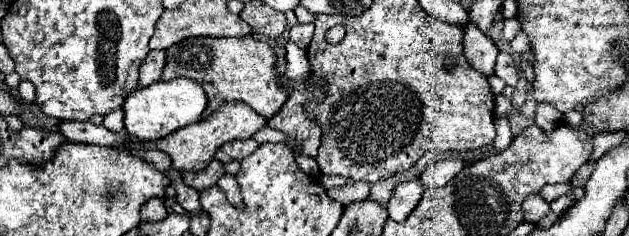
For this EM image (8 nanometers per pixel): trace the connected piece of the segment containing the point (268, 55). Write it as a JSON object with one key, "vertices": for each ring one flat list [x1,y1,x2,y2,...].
{"vertices":[[252,36,188,38,168,48,168,64,164,68,162,80,172,80,172,78,196,80,208,96,206,116,212,116,212,112,220,104,238,100,248,104,262,118,270,120,292,92,290,80,282,78,276,72,276,62,278,62,276,52,264,40,254,40]]}

